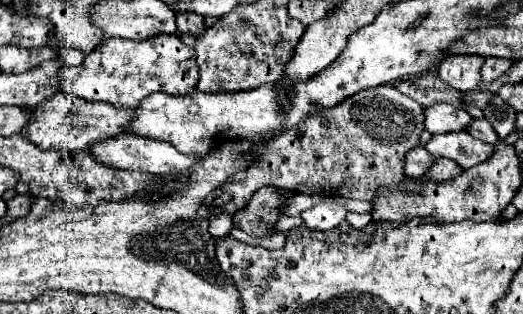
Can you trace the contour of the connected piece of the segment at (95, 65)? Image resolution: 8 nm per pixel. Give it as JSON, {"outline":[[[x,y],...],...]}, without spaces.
{"outline":[[[158,34],[158,38],[146,38],[146,42],[108,38],[88,54],[80,66],[64,66],[60,78],[62,90],[70,96],[90,102],[110,102],[116,108],[130,108],[138,106],[138,102],[152,92],[188,94],[194,90],[198,84],[196,50],[194,46],[186,46],[176,34]]]}

